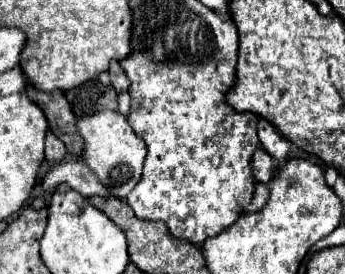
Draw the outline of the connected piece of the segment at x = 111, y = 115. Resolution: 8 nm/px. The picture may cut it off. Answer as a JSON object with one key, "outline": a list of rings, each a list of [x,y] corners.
{"outline":[[[102,110],[94,116],[80,118],[78,132],[86,142],[82,160],[100,176],[100,182],[110,188],[112,196],[126,198],[138,184],[146,158],[146,144],[134,136],[134,130],[128,126],[126,116],[114,110]]]}

